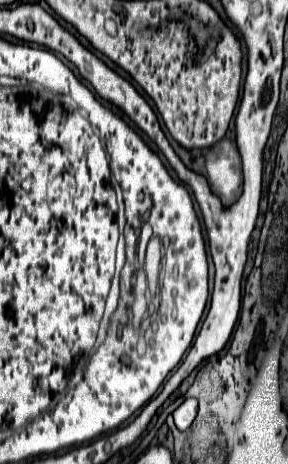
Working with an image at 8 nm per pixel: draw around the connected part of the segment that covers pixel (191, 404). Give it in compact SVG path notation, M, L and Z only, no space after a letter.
M186 398L186 400L174 410L172 416L174 416L174 422L176 422L178 430L186 430L186 428L194 422L196 414L198 414L198 400L196 400L196 398Z

